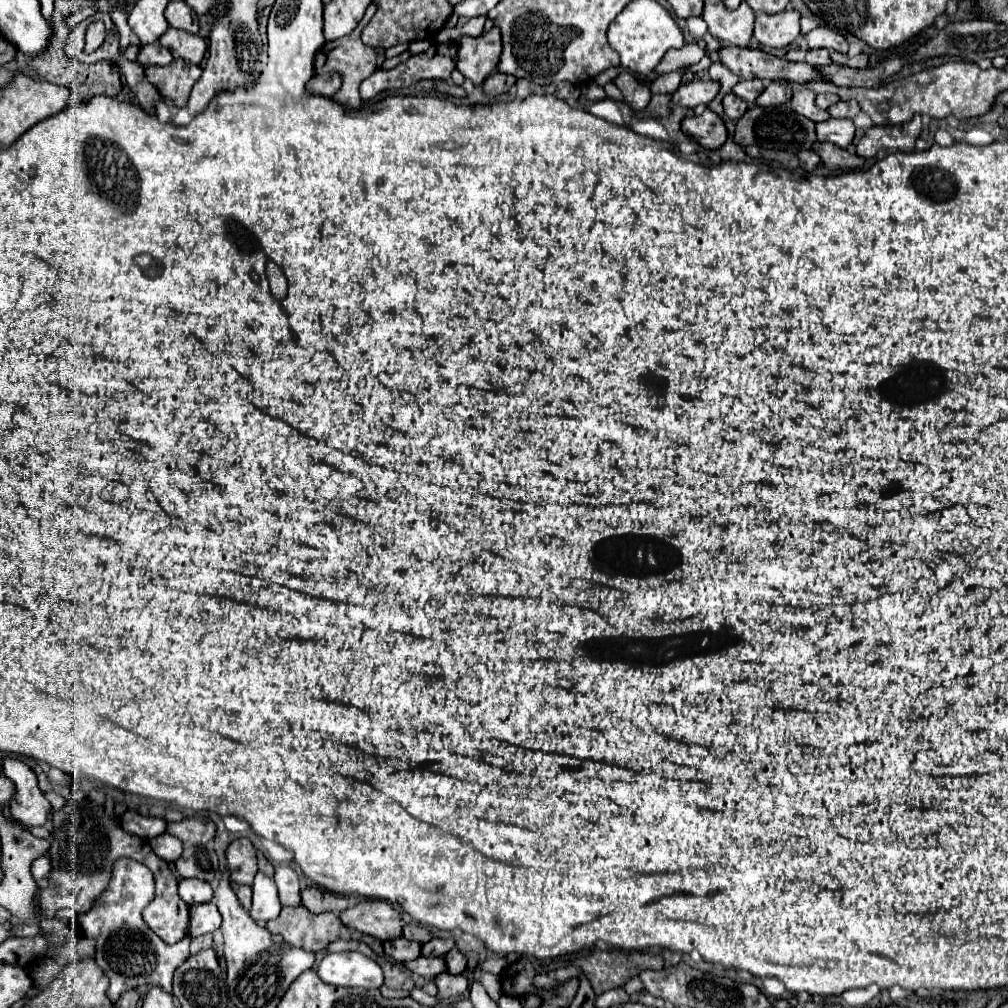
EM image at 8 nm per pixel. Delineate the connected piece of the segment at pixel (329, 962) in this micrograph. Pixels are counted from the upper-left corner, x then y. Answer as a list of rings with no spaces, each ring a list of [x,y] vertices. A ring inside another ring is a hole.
[[[330,953],[318,965],[318,977],[338,987],[378,989],[382,985],[382,969],[376,961],[362,953]]]

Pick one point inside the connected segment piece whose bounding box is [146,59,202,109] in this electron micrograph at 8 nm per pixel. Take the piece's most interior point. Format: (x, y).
(174, 82)

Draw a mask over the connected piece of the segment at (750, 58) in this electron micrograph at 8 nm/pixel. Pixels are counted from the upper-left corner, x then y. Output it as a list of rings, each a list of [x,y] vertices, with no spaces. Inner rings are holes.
[[[734,45],[722,47],[718,51],[720,63],[728,67],[740,79],[762,79],[762,81],[794,81],[794,83],[808,83],[820,79],[816,67],[808,63],[792,63],[770,55],[760,49],[738,49]]]

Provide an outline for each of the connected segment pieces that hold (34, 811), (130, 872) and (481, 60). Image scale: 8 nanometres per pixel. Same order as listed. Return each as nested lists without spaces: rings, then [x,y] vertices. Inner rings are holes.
[[[4,757],[2,769],[4,769],[4,775],[8,779],[12,779],[12,783],[16,785],[16,793],[10,803],[12,817],[24,829],[30,829],[34,825],[44,825],[48,821],[48,813],[50,813],[52,805],[38,789],[34,771],[26,763],[22,763],[20,759],[14,759],[14,757]]]
[[[118,859],[114,863],[110,887],[102,893],[98,905],[88,913],[78,915],[78,925],[84,935],[96,941],[94,959],[110,979],[108,999],[112,1003],[116,1003],[124,991],[146,985],[160,985],[170,993],[176,967],[190,956],[190,937],[182,939],[176,945],[168,945],[160,937],[156,937],[144,923],[142,909],[150,903],[152,895],[154,877],[150,869],[134,859]]]
[[[498,27],[484,33],[482,37],[460,37],[458,39],[458,71],[470,79],[476,87],[496,69],[502,53],[502,35]]]

